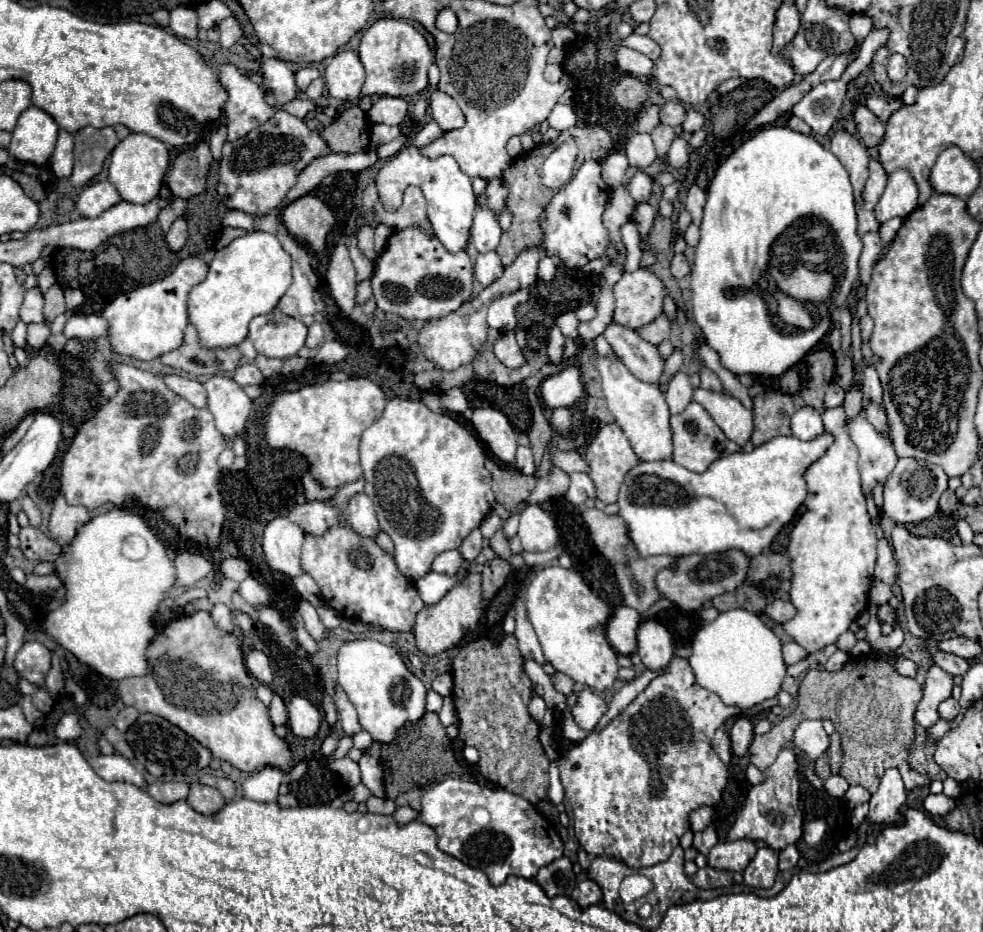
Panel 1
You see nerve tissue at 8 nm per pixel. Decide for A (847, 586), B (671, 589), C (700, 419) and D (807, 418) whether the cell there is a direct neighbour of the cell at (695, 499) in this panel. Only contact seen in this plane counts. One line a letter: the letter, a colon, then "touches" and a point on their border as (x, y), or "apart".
A: touches (815, 462)
B: touches (716, 553)
C: touches (707, 467)
D: touches (806, 440)

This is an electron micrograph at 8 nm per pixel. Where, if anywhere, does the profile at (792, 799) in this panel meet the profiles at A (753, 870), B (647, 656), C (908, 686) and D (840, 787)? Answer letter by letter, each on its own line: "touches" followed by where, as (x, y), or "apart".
A: touches (772, 848)
B: apart
C: touches (776, 758)
D: apart

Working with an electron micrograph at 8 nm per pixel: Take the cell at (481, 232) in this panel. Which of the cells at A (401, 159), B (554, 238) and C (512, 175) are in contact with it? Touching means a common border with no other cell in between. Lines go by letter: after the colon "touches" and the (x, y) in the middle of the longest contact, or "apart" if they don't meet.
A: touches (471, 223)
B: apart
C: touches (499, 241)

